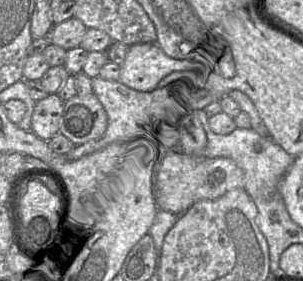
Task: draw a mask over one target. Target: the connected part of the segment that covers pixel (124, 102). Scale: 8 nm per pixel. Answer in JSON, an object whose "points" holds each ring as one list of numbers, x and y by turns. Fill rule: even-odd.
{"points":[[99,76,92,78,92,90,103,105,108,125,104,135,96,140,76,146,72,151,65,154,68,160,77,160,89,155,108,145,115,143,129,143,146,149,148,162,150,163,150,176,159,158,165,150,173,145,163,145,157,140,157,132,168,120,175,120,176,116,186,107,177,98,177,88,161,88,153,92,140,92,123,83,103,79]]}

